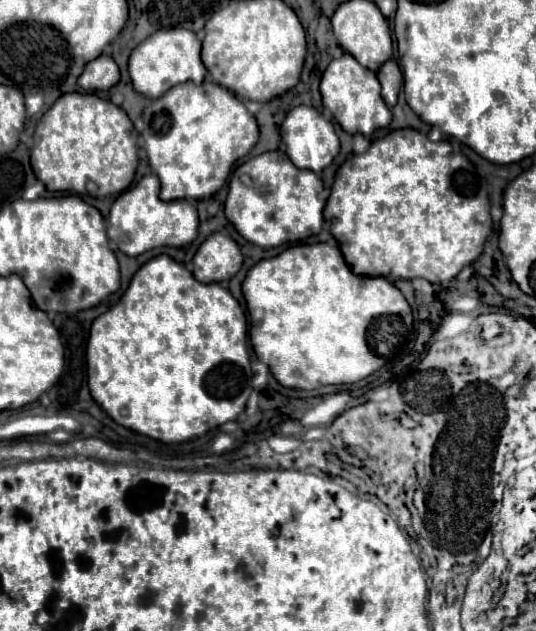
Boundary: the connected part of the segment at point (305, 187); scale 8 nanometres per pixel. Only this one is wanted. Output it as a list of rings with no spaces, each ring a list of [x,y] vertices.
[[[265,152],[247,162],[243,162],[231,176],[229,194],[225,200],[225,216],[235,226],[235,230],[247,240],[261,248],[277,248],[289,242],[301,242],[309,236],[319,234],[324,224],[323,210],[330,192],[324,192],[323,182],[311,170],[295,170],[293,162],[285,152]]]

